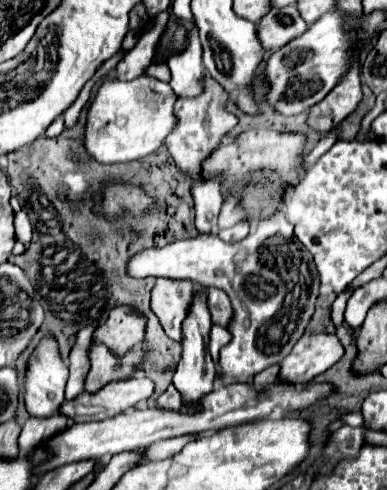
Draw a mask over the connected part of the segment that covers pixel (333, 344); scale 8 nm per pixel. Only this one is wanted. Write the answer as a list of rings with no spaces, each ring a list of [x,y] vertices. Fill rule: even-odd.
[[[335,334],[303,336],[291,354],[279,364],[279,380],[285,384],[309,384],[315,376],[331,368],[343,356],[343,346]]]

